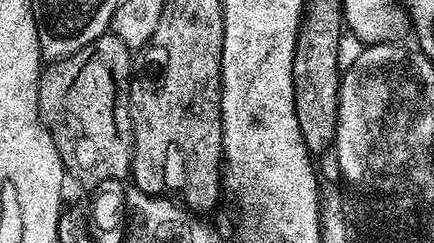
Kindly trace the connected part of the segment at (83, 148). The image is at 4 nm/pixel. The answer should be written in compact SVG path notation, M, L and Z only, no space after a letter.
M110 33L97 37L89 45L85 45L85 49L81 49L77 53L73 53L64 59L54 60L50 65L42 68L39 77L39 96L37 97L37 105L39 106L39 119L45 125L45 129L49 133L49 137L53 137L53 145L57 145L57 153L63 162L64 172L68 176L71 175L79 183L91 189L98 188L99 184L115 180L126 180L131 174L131 159L135 155L135 142L133 141L133 117L131 116L131 76L133 74L133 51L132 48L126 47L122 41Z

